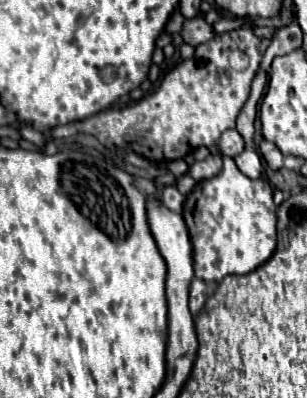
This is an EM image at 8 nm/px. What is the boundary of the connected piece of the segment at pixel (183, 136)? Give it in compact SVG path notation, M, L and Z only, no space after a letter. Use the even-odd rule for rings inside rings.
M251 27L217 33L207 43L197 45L191 59L181 61L163 77L161 85L155 91L135 101L133 105L127 105L123 109L105 109L83 121L57 125L43 133L53 139L69 137L77 131L91 133L109 149L113 149L115 145L127 147L129 151L157 163L181 159L201 145L213 147L223 131L235 127L235 119L249 99L251 81L259 71L263 59L263 55L259 53L259 45L261 39L253 33ZM231 49L241 49L249 55L247 69L235 71L229 67L227 59Z

